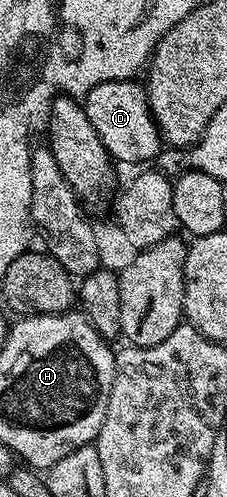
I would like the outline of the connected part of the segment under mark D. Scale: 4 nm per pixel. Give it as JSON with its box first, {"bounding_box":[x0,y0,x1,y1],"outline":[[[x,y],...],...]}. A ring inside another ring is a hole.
{"bounding_box":[85,79,165,166],"outline":[[[134,79],[129,80],[107,80],[104,84],[99,84],[93,90],[89,90],[85,97],[85,107],[89,114],[89,122],[93,122],[93,130],[97,130],[97,134],[101,138],[101,142],[105,146],[105,150],[111,155],[112,161],[118,162],[119,160],[123,164],[139,164],[135,166],[143,166],[146,160],[154,161],[158,157],[161,149],[164,147],[165,141],[160,133],[158,124],[155,123],[153,117],[151,117],[151,107],[147,104],[147,89],[142,83],[136,82]]]}

